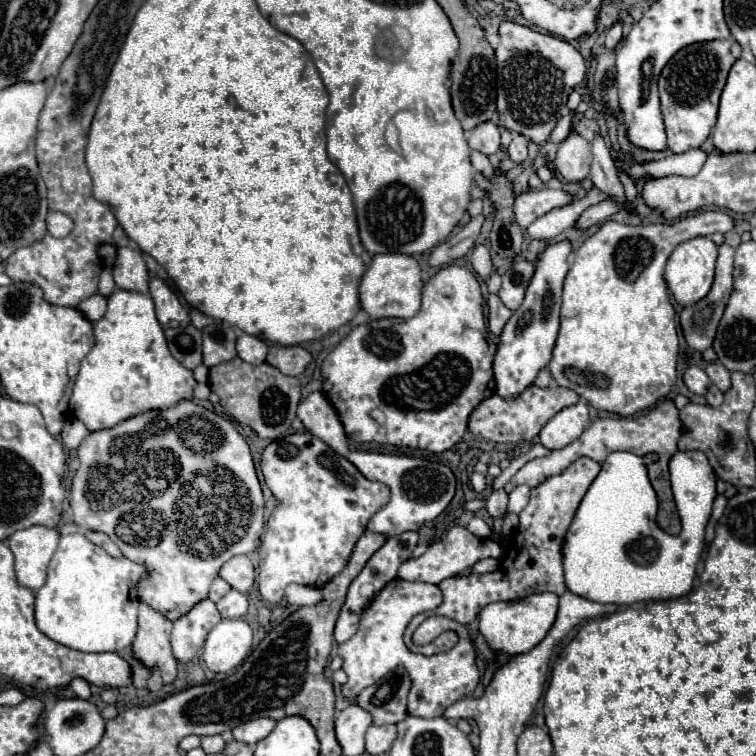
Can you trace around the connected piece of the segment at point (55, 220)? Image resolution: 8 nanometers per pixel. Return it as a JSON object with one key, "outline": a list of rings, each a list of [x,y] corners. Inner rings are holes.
{"outline":[[[49,213],[47,229],[53,237],[65,237],[73,229],[73,221],[63,213]]]}

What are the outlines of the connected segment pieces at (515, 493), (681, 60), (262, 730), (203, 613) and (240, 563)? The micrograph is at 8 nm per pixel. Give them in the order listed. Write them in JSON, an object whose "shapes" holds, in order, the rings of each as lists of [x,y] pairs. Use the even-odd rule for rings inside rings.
{"shapes":[[[[517,485],[511,493],[509,493],[509,513],[521,513],[521,509],[527,505],[529,501],[529,487],[527,485]]],[[[735,39],[705,41],[681,49],[661,71],[659,97],[665,119],[667,147],[673,153],[685,153],[699,147],[717,121],[717,105],[731,65],[741,57],[741,45]]],[[[253,719],[253,721],[247,721],[243,725],[237,725],[231,731],[231,737],[235,741],[247,743],[249,747],[255,747],[257,741],[261,741],[263,737],[267,737],[273,727],[275,727],[275,721],[273,719]]],[[[205,599],[197,603],[189,613],[179,617],[173,625],[171,647],[179,661],[191,661],[195,653],[203,647],[207,633],[221,621],[221,615],[213,601]]],[[[239,555],[239,557],[233,557],[229,559],[221,571],[219,571],[219,577],[225,579],[233,589],[241,591],[241,593],[247,593],[253,585],[253,579],[255,579],[255,569],[249,561],[249,557],[245,555]]]]}

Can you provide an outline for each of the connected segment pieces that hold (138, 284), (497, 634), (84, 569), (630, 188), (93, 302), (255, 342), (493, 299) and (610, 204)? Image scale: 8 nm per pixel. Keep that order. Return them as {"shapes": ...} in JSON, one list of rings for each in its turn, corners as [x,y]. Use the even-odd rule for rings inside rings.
{"shapes":[[[[119,247],[113,267],[113,279],[119,289],[137,291],[143,295],[149,293],[149,273],[139,249]]],[[[535,593],[521,601],[489,603],[479,613],[479,633],[485,637],[489,649],[503,657],[527,653],[535,645],[539,645],[553,627],[557,615],[557,601],[559,597],[555,593]]],[[[83,533],[65,535],[51,557],[45,585],[35,593],[35,623],[41,633],[65,647],[89,653],[117,653],[135,639],[139,609],[137,585],[147,575],[141,563],[127,557],[111,557],[85,539]]],[[[619,169],[619,179],[621,179],[621,183],[625,185],[625,195],[627,195],[627,201],[631,203],[631,201],[637,197],[637,187],[635,187],[635,183],[629,179],[627,169]]],[[[95,293],[95,295],[87,297],[85,301],[81,301],[79,309],[85,313],[87,319],[99,321],[99,317],[103,317],[103,313],[107,309],[107,297],[103,297],[101,293]]],[[[241,333],[237,339],[237,355],[251,365],[261,365],[267,357],[267,345],[253,335]]],[[[495,293],[489,295],[487,305],[489,305],[489,329],[491,329],[491,333],[499,335],[501,329],[503,329],[503,325],[511,317],[511,309],[507,309],[503,305],[503,301],[499,299],[499,295],[495,295]]],[[[601,201],[599,205],[593,205],[593,207],[585,209],[585,211],[581,213],[581,217],[577,219],[575,227],[577,227],[577,229],[589,229],[591,225],[597,225],[597,223],[605,221],[609,215],[617,213],[619,209],[621,209],[621,205],[615,203],[615,201]]]]}

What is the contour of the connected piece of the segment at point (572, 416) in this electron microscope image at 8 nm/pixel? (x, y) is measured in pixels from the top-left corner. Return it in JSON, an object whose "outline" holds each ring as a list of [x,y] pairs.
{"outline":[[[585,403],[571,405],[559,411],[539,433],[539,443],[549,451],[557,451],[573,443],[585,429],[589,419],[589,409]]]}

